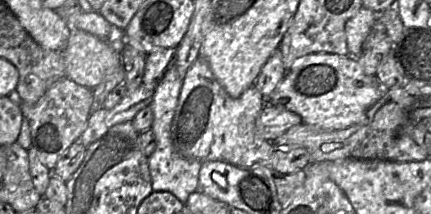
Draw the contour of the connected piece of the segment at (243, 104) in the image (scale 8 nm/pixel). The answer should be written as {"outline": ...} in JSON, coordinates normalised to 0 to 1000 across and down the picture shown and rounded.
{"outline":[[[462,262],[436,322],[422,379],[413,486],[406,509],[397,654],[404,710],[429,743],[517,752],[557,780],[631,776],[640,692],[631,659],[596,636],[594,565],[615,495],[615,463],[592,397],[568,421],[557,453],[538,458],[506,388],[480,285]]]}

